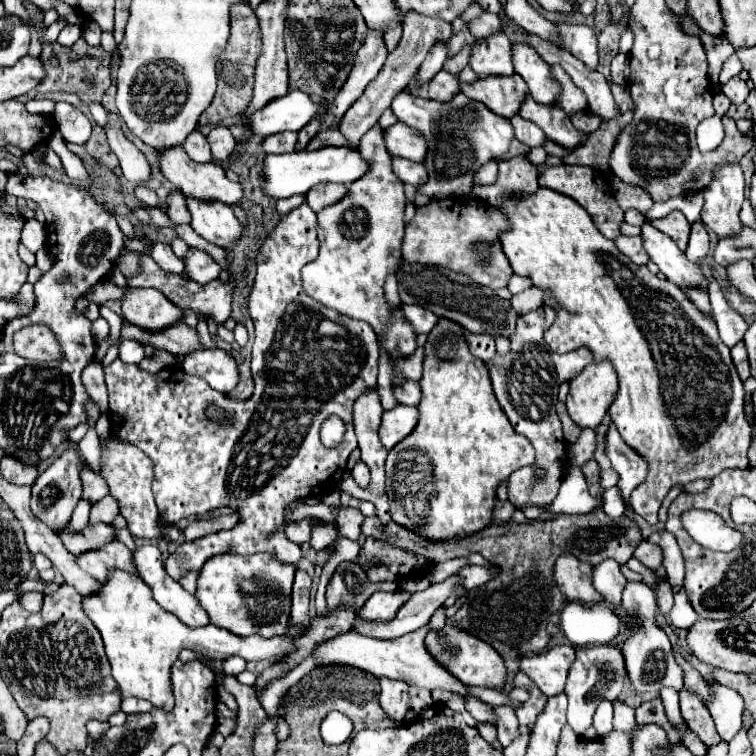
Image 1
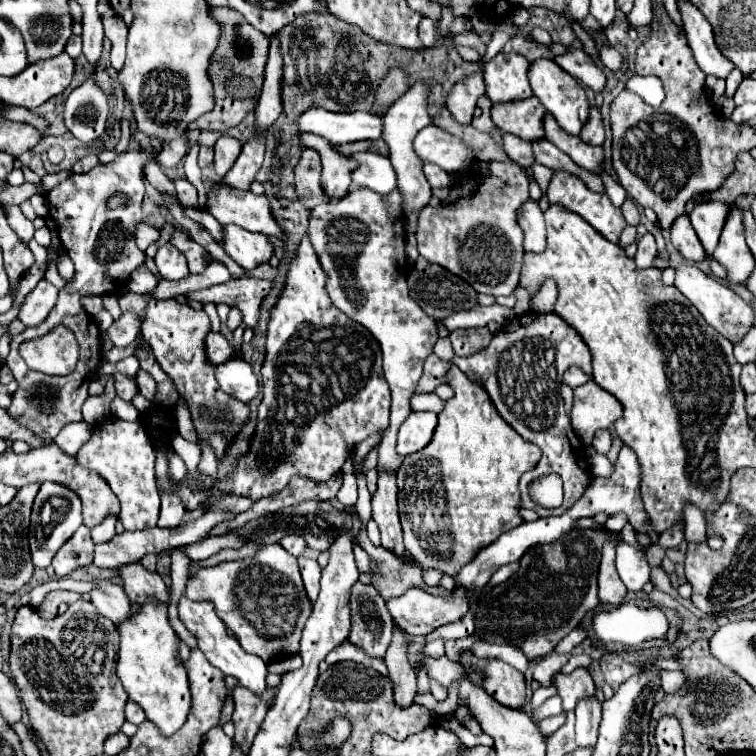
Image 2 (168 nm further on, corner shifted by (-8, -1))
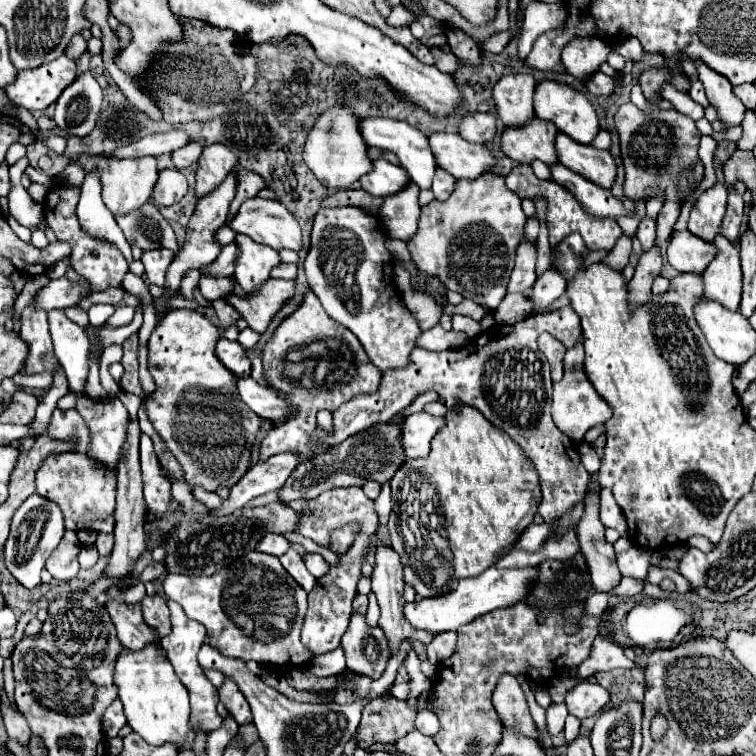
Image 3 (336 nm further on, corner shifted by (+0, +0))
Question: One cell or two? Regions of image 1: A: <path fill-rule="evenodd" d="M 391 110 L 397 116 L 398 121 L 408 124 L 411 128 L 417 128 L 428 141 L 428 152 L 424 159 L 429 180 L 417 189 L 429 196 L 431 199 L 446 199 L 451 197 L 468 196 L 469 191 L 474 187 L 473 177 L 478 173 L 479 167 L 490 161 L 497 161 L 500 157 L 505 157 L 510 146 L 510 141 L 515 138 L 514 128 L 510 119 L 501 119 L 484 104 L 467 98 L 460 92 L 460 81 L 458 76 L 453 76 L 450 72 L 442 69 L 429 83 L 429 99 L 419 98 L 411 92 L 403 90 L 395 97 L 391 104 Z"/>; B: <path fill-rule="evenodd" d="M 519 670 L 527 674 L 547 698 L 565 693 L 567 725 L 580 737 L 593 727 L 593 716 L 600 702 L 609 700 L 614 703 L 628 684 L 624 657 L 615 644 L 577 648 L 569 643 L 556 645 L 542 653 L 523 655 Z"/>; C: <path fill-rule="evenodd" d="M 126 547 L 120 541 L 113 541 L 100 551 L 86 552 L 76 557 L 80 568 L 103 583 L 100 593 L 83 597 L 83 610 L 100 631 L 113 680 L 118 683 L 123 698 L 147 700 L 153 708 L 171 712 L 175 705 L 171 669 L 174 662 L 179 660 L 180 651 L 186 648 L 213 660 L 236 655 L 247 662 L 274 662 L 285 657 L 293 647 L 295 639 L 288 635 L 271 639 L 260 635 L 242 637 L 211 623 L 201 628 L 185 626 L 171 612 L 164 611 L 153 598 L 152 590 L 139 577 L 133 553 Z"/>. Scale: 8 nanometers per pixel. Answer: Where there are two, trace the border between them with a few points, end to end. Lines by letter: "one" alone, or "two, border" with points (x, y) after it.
A: two, border (459, 93), (445, 101), (428, 99)
B: two, border (576, 648), (574, 650), (574, 659), (569, 667), (564, 684), (565, 692)
C: two, border (138, 576), (128, 571), (112, 568), (107, 573), (107, 579), (104, 583)

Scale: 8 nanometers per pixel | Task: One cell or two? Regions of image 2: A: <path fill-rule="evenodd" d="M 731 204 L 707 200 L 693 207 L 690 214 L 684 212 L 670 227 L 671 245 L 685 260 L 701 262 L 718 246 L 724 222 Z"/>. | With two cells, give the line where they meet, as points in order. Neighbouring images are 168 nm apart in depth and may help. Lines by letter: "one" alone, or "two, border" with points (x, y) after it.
A: two, border (689, 214), (691, 226), (707, 254)

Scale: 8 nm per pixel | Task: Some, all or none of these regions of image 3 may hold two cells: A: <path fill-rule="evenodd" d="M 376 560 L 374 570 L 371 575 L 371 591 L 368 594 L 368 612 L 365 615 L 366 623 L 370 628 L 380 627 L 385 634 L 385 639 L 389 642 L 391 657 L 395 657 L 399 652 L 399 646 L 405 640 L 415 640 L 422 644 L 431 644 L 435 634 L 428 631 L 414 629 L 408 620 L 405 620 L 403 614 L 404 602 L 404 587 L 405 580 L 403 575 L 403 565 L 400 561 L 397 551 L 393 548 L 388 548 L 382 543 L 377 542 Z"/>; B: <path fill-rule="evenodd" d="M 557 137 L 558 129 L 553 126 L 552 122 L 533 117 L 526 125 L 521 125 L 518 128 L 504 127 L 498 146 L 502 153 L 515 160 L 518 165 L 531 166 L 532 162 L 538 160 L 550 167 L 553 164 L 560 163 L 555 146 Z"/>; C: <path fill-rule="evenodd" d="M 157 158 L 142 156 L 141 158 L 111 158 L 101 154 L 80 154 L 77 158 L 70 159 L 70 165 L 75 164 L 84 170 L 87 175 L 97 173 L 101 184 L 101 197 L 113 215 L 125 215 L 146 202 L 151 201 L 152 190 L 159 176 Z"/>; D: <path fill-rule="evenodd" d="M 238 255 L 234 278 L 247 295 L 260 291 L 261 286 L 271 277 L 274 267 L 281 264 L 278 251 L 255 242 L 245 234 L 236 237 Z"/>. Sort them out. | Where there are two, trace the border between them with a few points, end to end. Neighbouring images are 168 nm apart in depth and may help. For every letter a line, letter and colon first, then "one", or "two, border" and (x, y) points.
A: two, border (372, 591), (378, 604), (379, 626)
B: one
C: one
D: one

